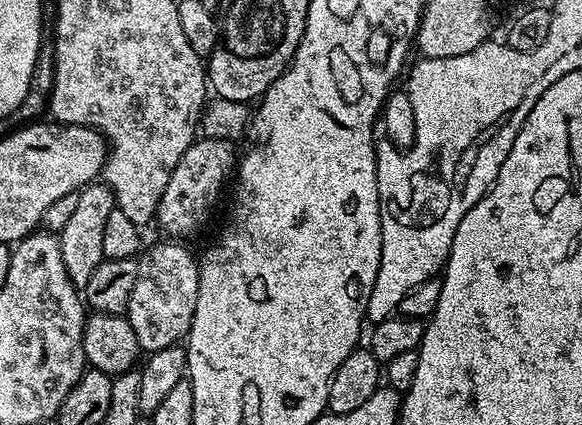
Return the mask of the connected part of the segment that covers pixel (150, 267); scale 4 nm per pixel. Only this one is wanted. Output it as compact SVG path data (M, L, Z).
M162 239L138 254L137 283L133 283L133 295L129 295L126 318L137 335L140 350L148 354L161 351L170 345L178 345L186 338L193 323L193 311L197 311L197 283L199 282L199 262L196 254L186 249L186 244L175 239Z

